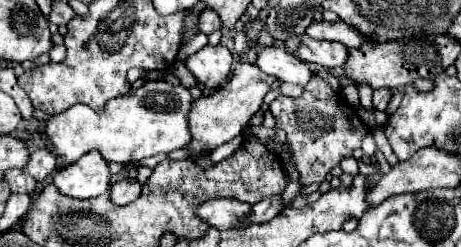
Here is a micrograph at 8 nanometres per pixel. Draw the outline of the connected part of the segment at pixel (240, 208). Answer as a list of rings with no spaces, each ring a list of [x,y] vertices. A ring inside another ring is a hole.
[[[218,198],[212,202],[204,202],[196,214],[200,214],[200,220],[204,220],[208,226],[216,226],[218,230],[228,230],[228,226],[238,226],[248,214],[252,212],[252,206],[236,200],[236,198]]]

